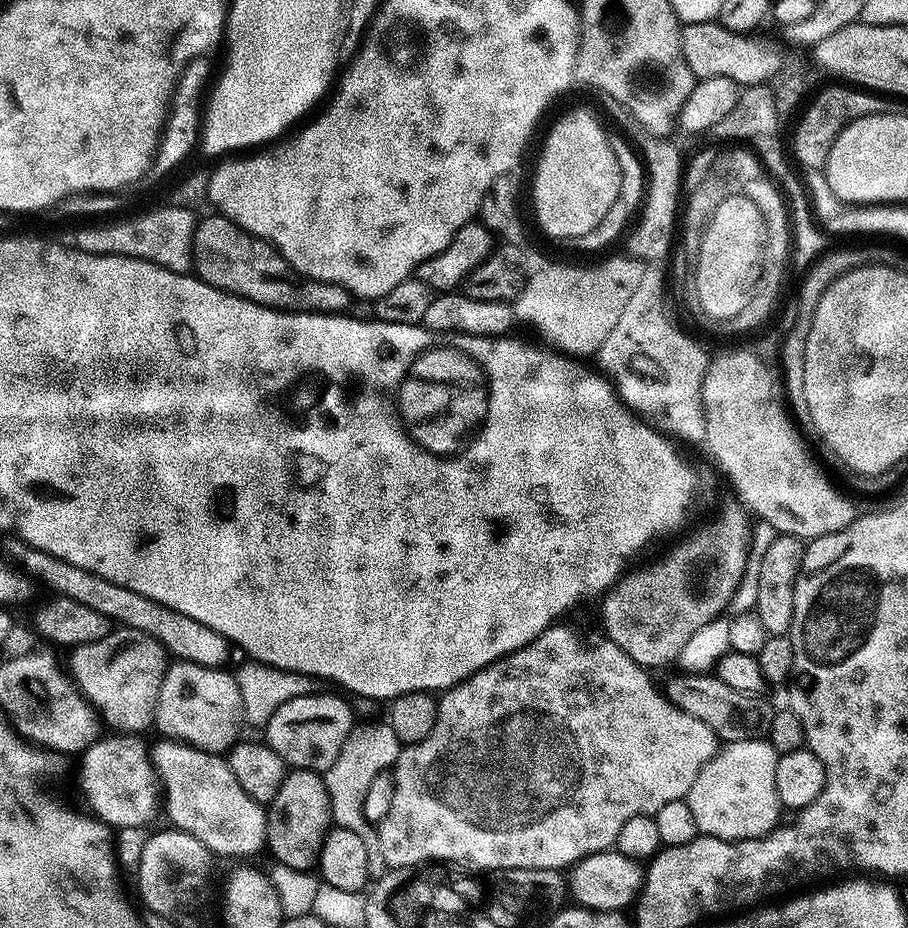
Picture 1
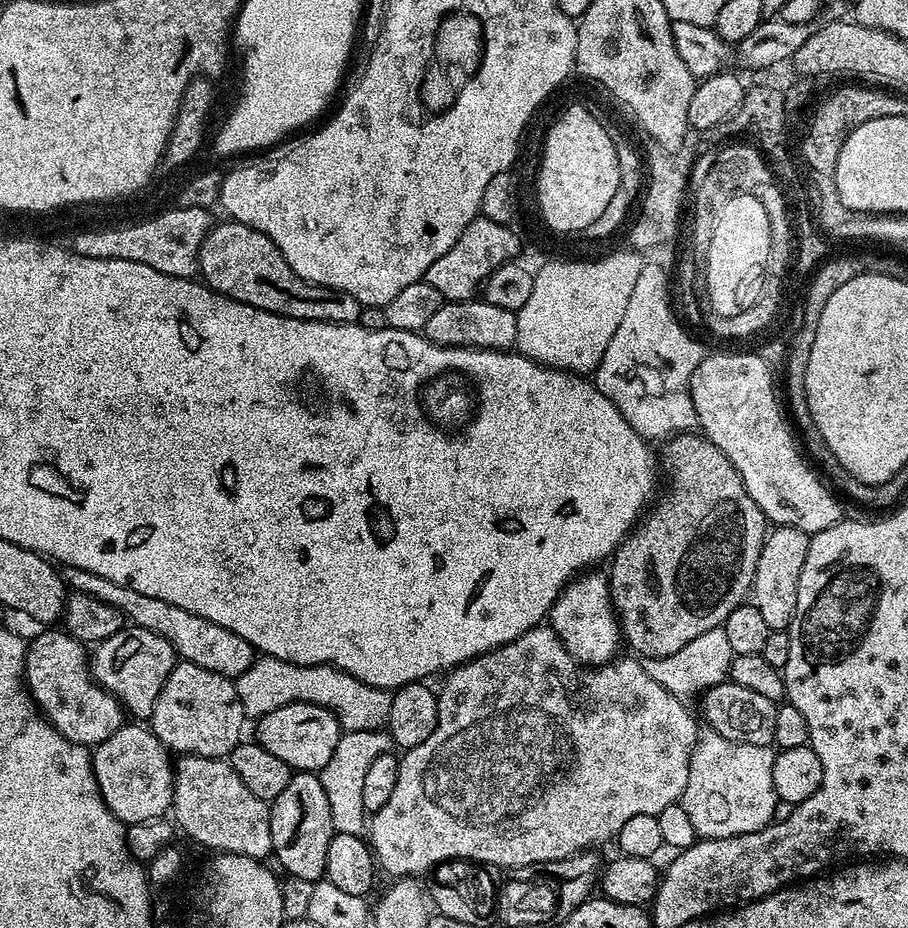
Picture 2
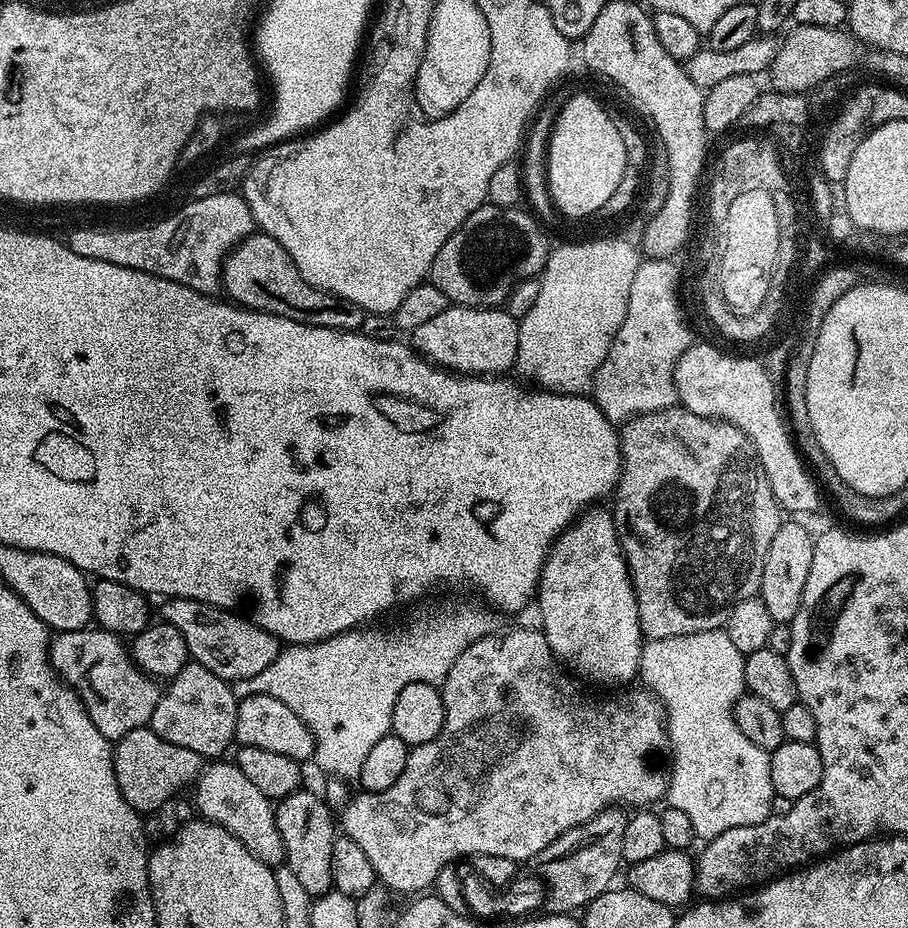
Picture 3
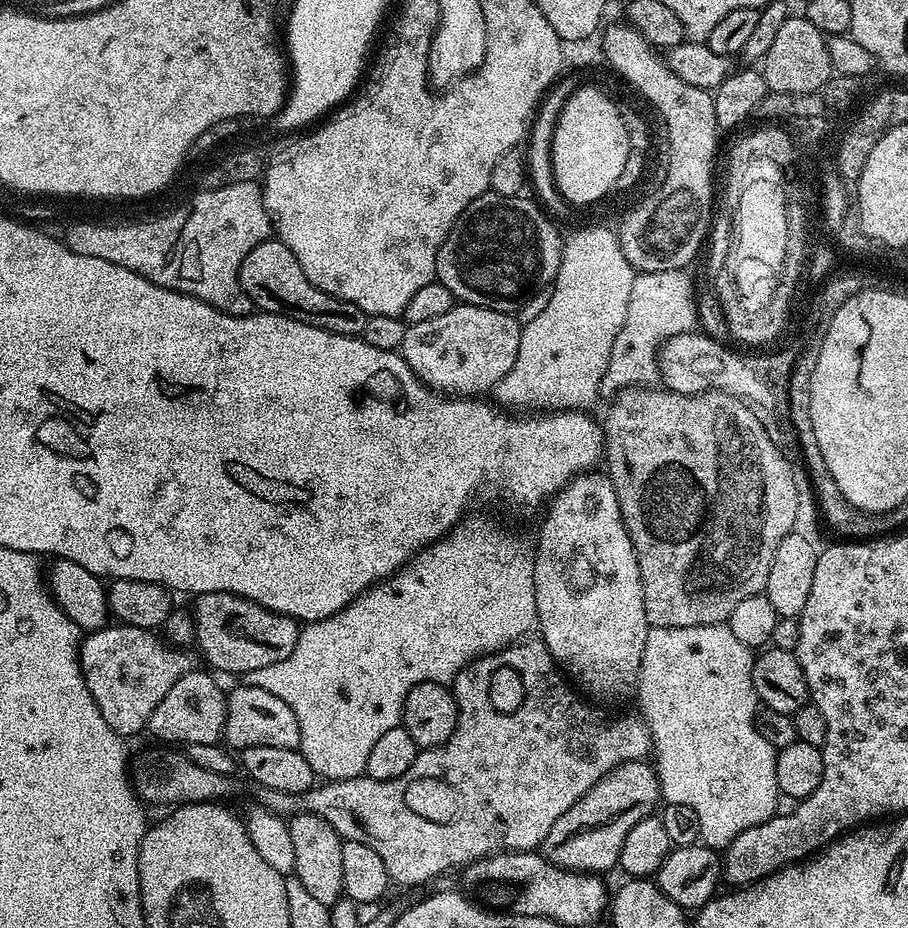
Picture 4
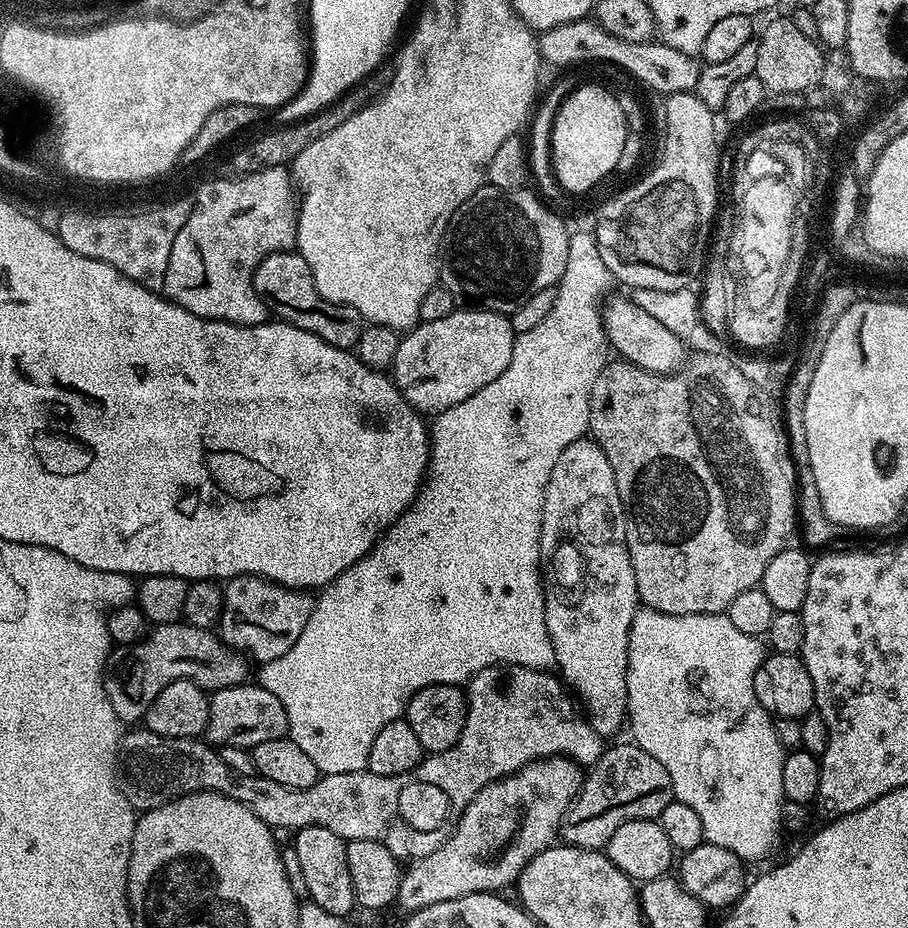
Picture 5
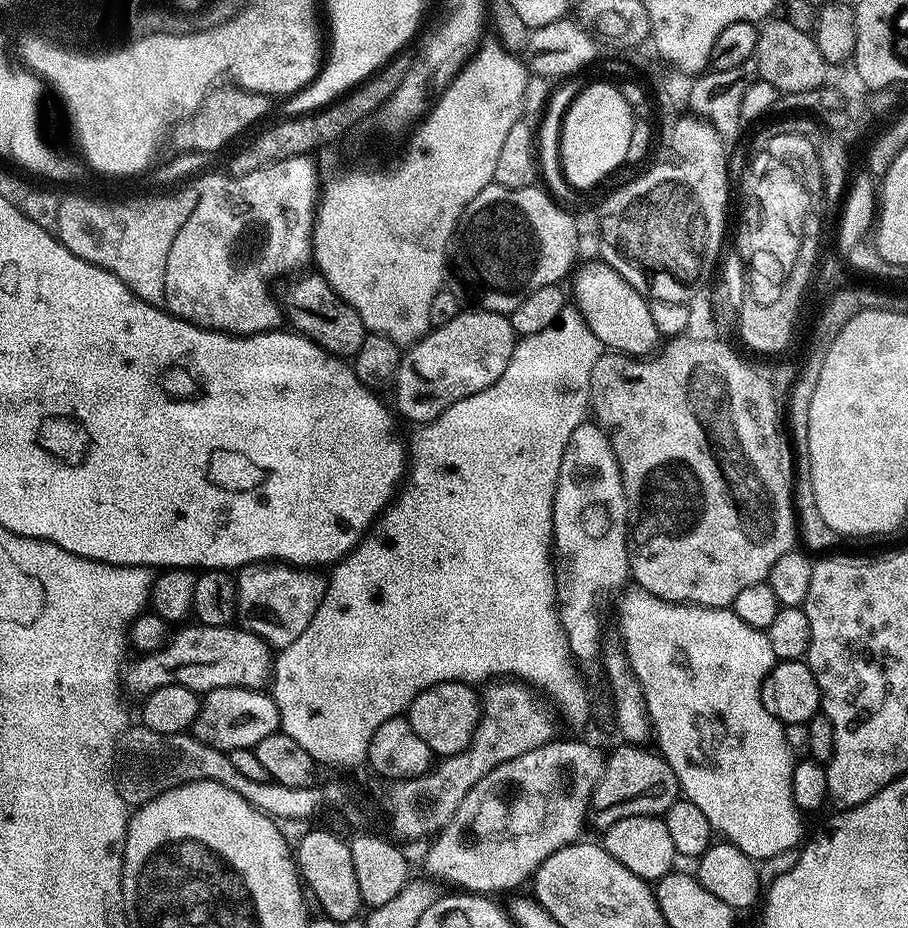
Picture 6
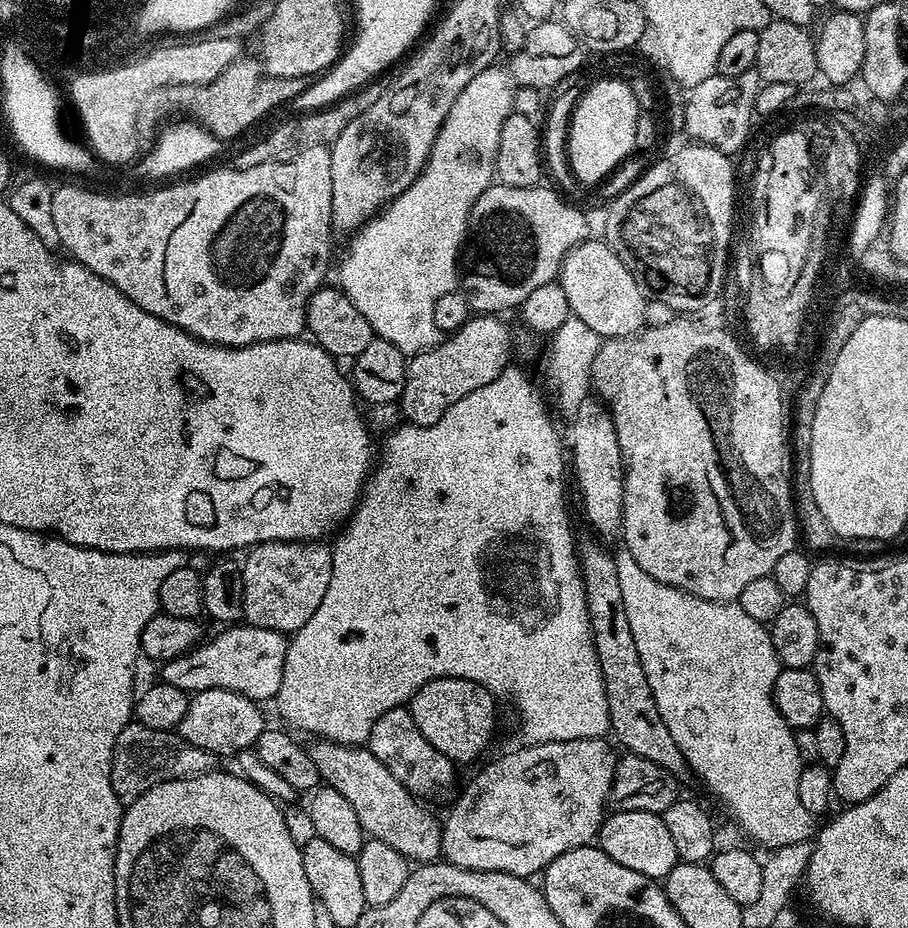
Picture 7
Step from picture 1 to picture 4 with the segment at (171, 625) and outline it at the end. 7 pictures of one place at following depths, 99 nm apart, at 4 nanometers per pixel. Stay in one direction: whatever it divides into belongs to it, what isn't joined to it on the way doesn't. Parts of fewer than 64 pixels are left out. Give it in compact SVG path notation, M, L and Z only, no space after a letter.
M201 592L195 597L196 639L199 655L208 659L207 667L220 672L247 674L262 670L262 666L274 666L282 658L290 658L294 646L298 646L301 625L291 616L283 616L263 608L258 602L236 596L233 592Z

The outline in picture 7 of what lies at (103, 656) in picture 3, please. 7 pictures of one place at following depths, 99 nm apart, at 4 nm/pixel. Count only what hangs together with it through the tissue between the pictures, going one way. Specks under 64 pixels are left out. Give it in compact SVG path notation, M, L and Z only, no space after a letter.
M247 622L241 623L239 626L228 626L220 630L220 633L213 640L211 638L205 639L188 652L182 653L178 658L163 661L161 668L164 669L161 670L159 679L170 686L178 686L178 690L189 694L211 688L221 688L237 692L257 702L265 702L264 700L272 702L275 701L282 682L282 670L288 653L288 641L289 637L285 633L255 628Z

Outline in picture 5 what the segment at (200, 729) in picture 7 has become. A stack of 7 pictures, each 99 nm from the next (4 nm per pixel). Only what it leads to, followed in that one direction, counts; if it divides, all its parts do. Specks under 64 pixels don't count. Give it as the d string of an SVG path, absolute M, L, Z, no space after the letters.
M245 682L229 688L217 688L211 693L208 702L208 726L206 740L209 745L225 748L252 749L258 742L282 740L288 736L288 718L282 702L261 688L259 683Z

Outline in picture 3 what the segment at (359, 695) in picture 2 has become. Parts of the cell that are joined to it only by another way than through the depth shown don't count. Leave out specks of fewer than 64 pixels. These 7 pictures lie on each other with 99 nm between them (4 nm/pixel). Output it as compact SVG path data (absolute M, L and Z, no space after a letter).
M464 608L461 612L440 612L437 616L428 616L401 632L379 632L376 626L368 626L363 630L340 632L328 640L320 640L316 644L294 644L285 647L262 670L262 674L254 674L249 680L237 680L232 684L232 693L238 698L251 696L257 692L270 698L278 698L278 702L286 702L302 722L310 730L316 740L314 764L317 764L329 777L352 782L359 777L362 761L370 749L389 735L392 730L392 711L394 702L398 702L398 694L402 694L410 682L426 682L437 686L443 685L446 674L450 674L450 666L458 662L462 650L483 636L489 635L488 612L484 608Z

